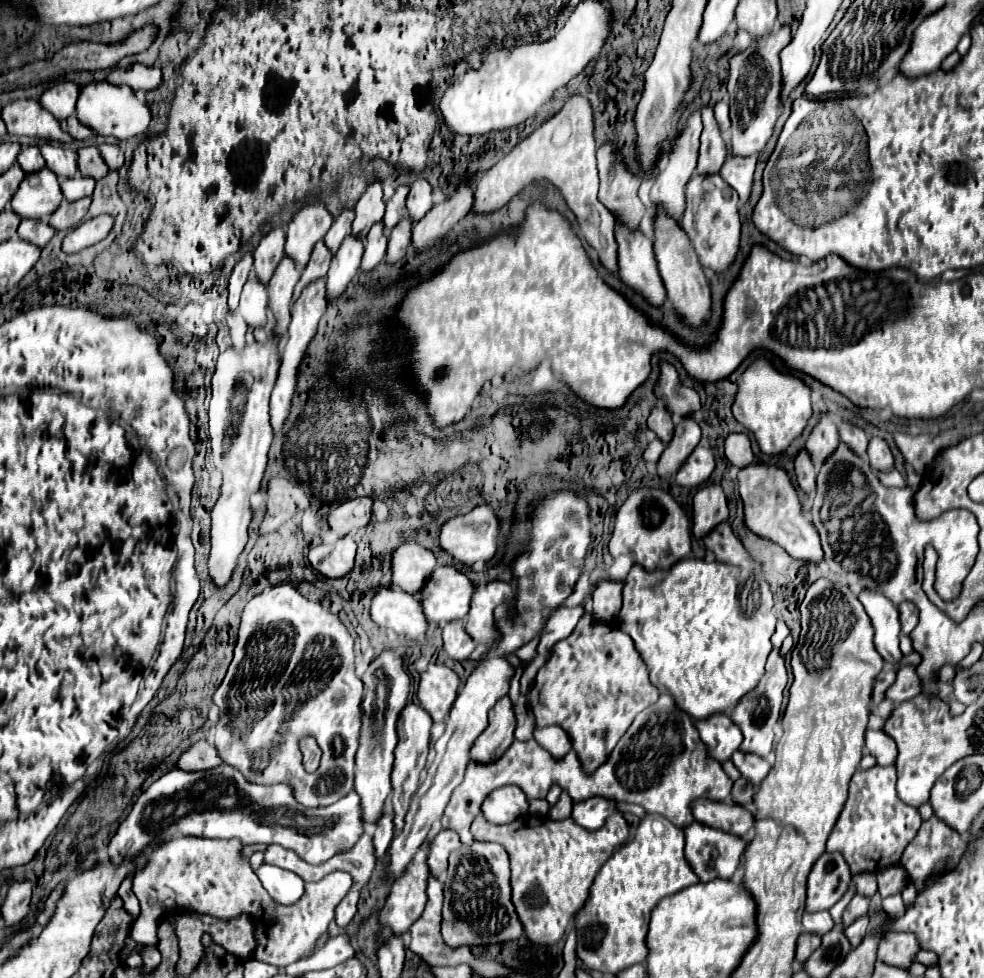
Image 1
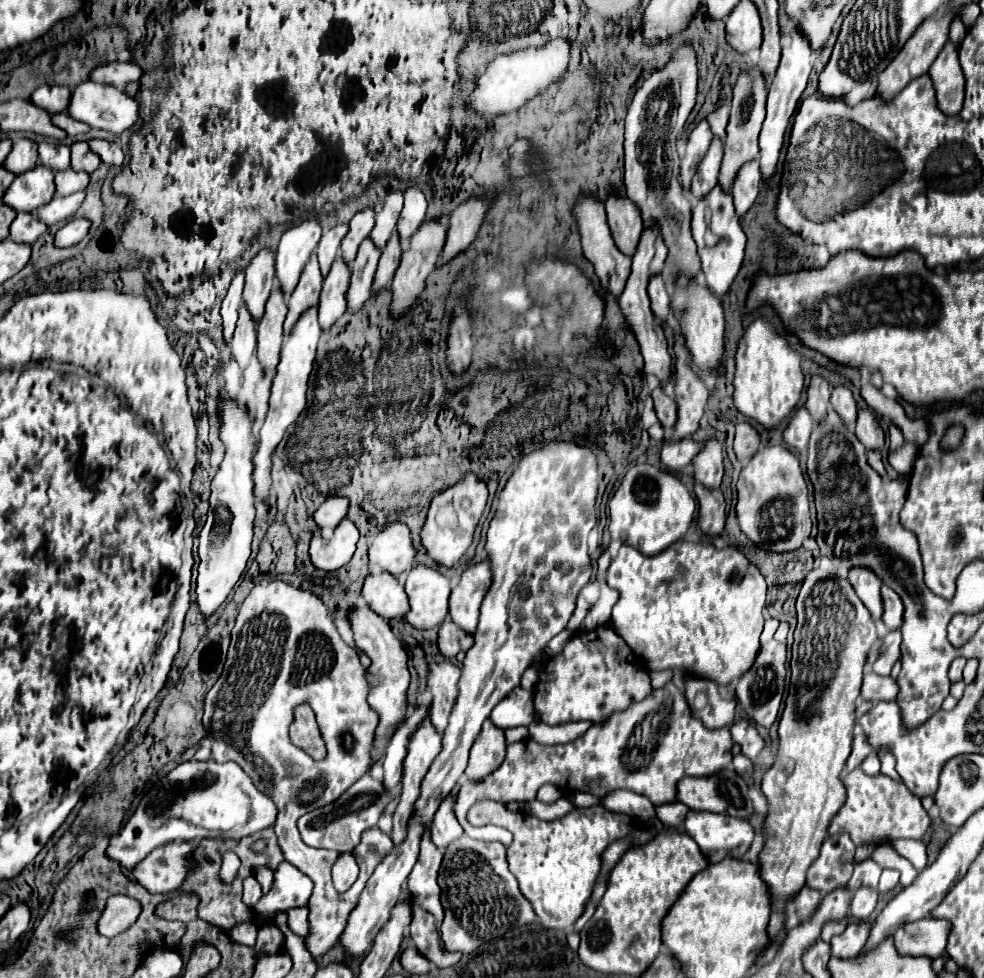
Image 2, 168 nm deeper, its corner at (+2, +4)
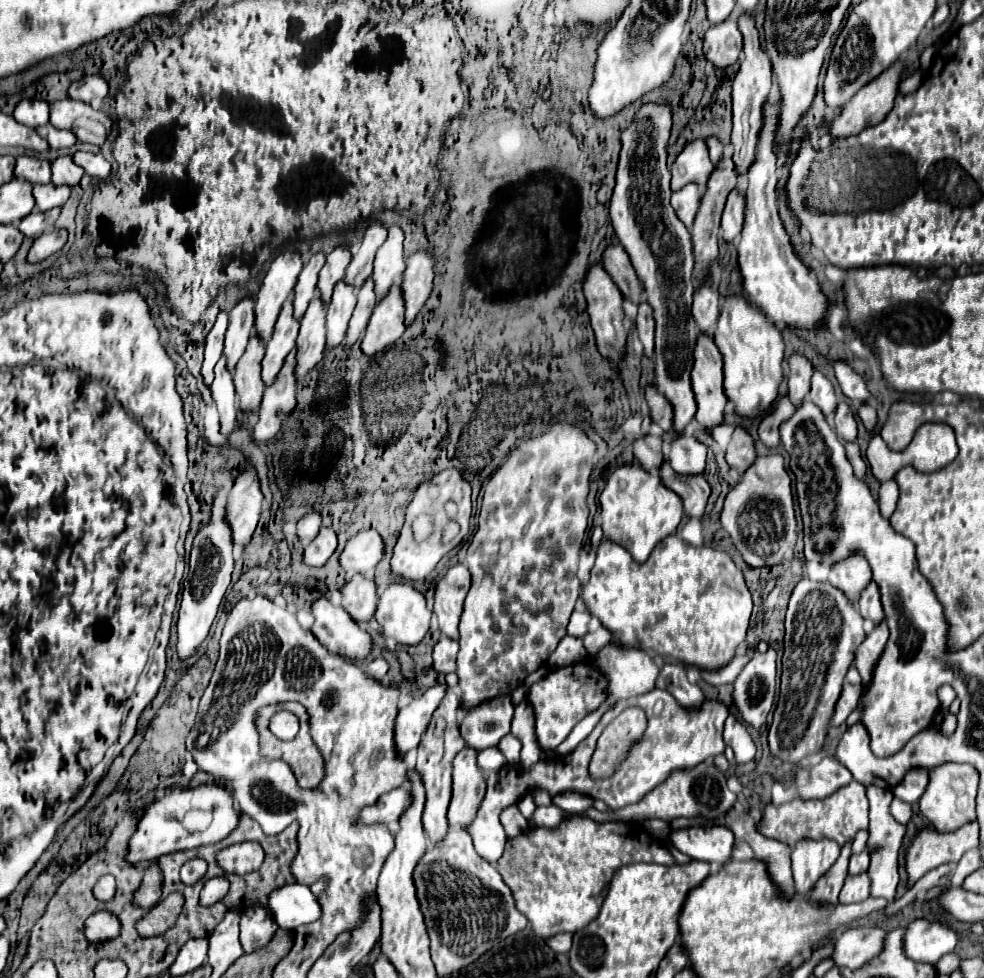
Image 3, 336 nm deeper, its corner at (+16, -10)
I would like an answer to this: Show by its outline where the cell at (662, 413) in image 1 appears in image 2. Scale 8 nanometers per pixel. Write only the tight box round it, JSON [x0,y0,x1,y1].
[652,386,676,430]

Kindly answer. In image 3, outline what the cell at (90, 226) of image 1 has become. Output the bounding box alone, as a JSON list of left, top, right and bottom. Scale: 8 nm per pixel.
[28,230,68,264]

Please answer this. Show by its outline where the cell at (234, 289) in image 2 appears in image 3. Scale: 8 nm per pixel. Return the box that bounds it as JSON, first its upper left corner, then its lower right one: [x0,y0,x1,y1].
[202,312,228,386]

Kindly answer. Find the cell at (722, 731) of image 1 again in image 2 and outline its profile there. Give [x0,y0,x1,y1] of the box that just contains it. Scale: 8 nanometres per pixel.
[684,680,736,728]

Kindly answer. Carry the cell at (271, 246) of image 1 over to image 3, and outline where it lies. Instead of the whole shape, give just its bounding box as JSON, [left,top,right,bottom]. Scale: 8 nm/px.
[224,298,254,372]

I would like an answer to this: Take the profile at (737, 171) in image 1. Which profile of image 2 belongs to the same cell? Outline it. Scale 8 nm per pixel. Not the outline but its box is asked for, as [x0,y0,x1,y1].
[732,160,762,216]

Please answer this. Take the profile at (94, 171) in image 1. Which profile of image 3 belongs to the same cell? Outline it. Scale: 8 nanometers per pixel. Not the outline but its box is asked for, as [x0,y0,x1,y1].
[52,156,84,186]

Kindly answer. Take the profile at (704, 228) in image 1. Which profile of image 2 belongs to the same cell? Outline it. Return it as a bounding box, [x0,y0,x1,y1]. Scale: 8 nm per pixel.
[692,184,746,296]

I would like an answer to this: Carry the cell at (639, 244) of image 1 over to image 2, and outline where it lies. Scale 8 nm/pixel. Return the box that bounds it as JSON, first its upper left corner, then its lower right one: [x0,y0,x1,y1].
[648,274,670,320]

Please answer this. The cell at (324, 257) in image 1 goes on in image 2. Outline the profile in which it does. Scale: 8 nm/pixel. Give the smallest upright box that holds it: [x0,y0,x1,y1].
[284,254,324,336]

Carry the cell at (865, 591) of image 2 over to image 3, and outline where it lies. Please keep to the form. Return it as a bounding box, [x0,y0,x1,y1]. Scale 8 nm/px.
[830,554,872,602]

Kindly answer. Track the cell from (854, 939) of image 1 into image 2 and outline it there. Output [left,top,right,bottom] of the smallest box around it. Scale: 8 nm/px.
[850,888,878,922]

